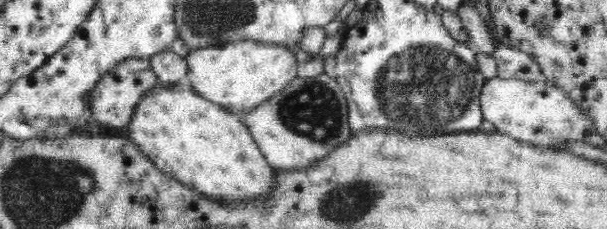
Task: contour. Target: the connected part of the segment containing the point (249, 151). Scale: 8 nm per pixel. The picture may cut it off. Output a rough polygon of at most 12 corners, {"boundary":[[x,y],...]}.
{"boundary":[[159,83],[128,137],[212,199],[269,197],[241,115]]}

